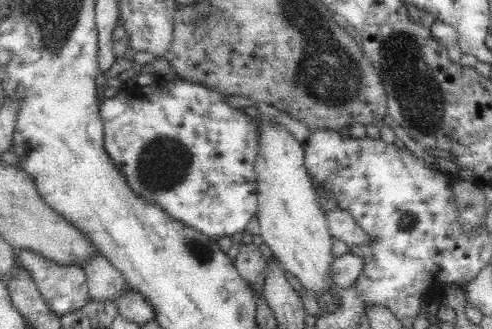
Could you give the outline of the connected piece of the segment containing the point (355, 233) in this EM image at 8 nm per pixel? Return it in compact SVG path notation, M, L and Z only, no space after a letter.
M337 207L335 210L324 212L324 214L332 236L343 240L347 246L352 247L353 245L366 245L368 243L369 235L357 226L349 212Z

